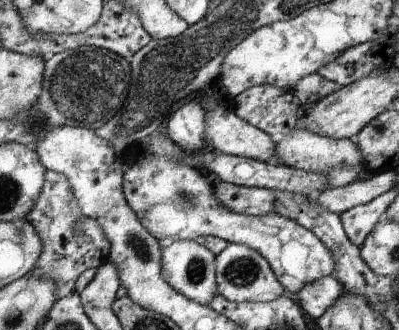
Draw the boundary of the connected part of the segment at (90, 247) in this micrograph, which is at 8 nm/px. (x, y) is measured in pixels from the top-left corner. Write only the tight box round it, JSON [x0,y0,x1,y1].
[28,170,111,298]

